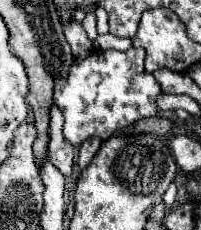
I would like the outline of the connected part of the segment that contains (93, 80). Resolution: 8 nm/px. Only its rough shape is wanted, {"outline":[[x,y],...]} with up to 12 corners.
{"outline":[[142,48],[94,50],[54,88],[72,146],[158,116]]}

